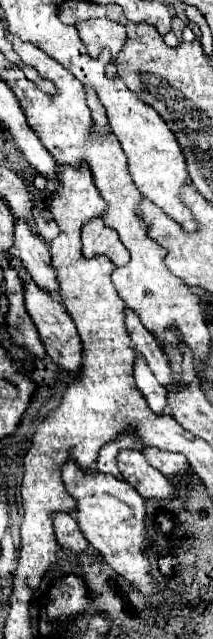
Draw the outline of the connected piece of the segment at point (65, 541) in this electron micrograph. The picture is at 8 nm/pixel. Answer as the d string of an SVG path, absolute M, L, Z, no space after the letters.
M56 514L54 516L54 530L58 544L76 556L82 556L88 552L88 540L82 536L82 530L76 524L76 518L72 514Z

